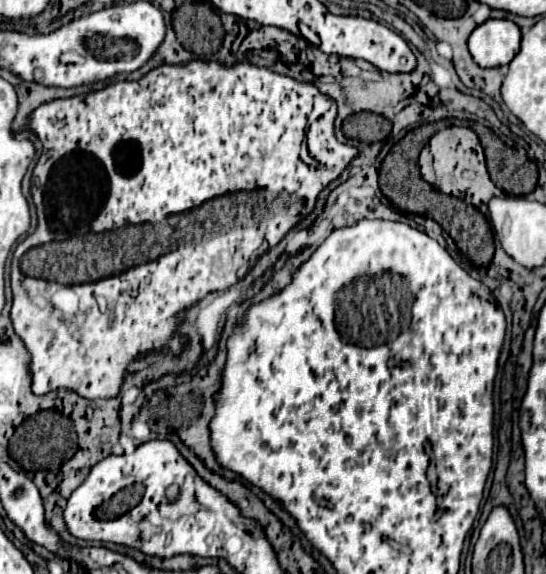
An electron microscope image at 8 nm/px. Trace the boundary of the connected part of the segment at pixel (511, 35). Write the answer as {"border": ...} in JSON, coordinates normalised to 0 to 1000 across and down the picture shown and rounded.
{"border":[[[892,35],[859,66],[859,91],[881,118],[932,111],[954,80],[954,52],[936,35]]]}

